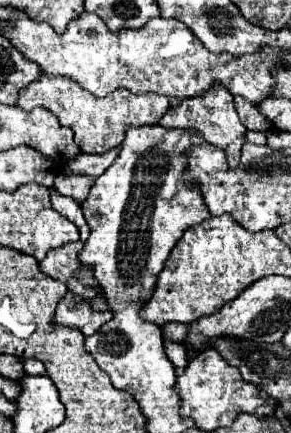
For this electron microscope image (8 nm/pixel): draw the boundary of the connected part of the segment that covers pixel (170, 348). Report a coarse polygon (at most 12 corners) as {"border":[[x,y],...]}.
{"border":[[165,340],[165,352],[175,368],[187,366],[185,344]]}

